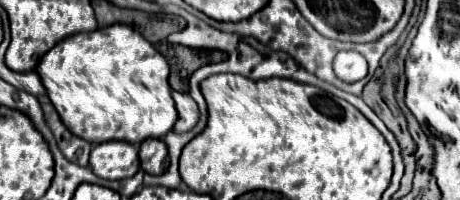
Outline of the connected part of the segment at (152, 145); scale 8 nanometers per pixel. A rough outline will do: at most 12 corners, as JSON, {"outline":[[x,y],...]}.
{"outline":[[163,139],[139,145],[141,169],[161,175],[167,165]]}

